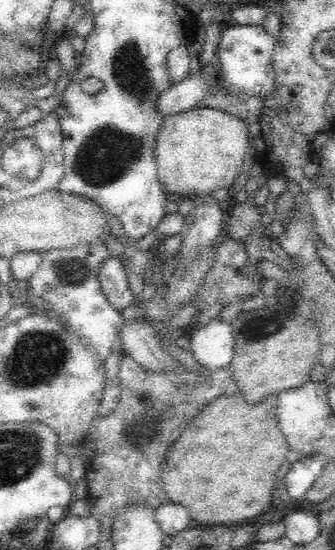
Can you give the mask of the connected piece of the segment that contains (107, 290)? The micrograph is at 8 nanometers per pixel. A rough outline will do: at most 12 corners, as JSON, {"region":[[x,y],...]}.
{"region":[[122,257],[107,258],[97,276],[115,310],[134,301]]}

